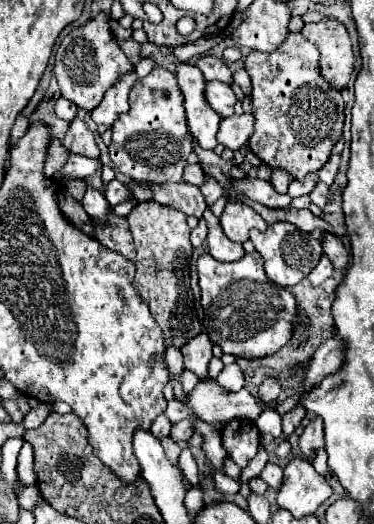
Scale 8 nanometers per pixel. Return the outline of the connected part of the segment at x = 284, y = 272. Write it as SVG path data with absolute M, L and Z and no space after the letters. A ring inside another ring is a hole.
M290 222L270 224L266 232L252 230L250 232L250 240L254 242L258 254L264 258L266 276L272 282L276 282L278 286L284 286L284 288L290 288L290 286L298 284L302 278L306 278L314 270L314 266L318 264L318 260L322 256L320 242L316 238L312 238L308 232L296 228Z

